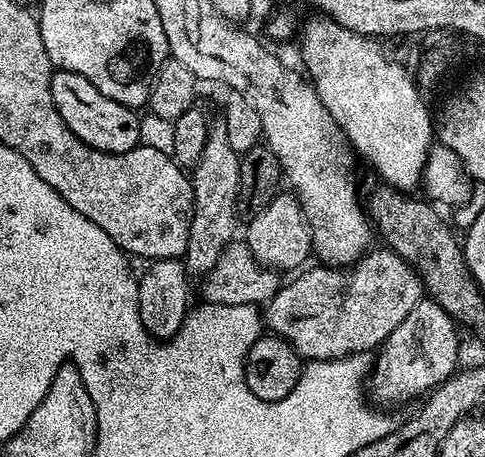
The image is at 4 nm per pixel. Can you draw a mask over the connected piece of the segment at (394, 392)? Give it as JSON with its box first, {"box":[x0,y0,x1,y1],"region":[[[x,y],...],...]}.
{"box":[369,297,460,404],"region":[[[425,297],[413,305],[413,309],[409,309],[409,317],[405,317],[405,321],[401,321],[401,325],[397,325],[397,329],[393,329],[383,342],[378,352],[379,360],[374,360],[369,375],[370,398],[375,398],[376,404],[411,399],[414,395],[430,393],[447,382],[460,366],[459,335],[455,330],[455,320],[431,298]]]}

